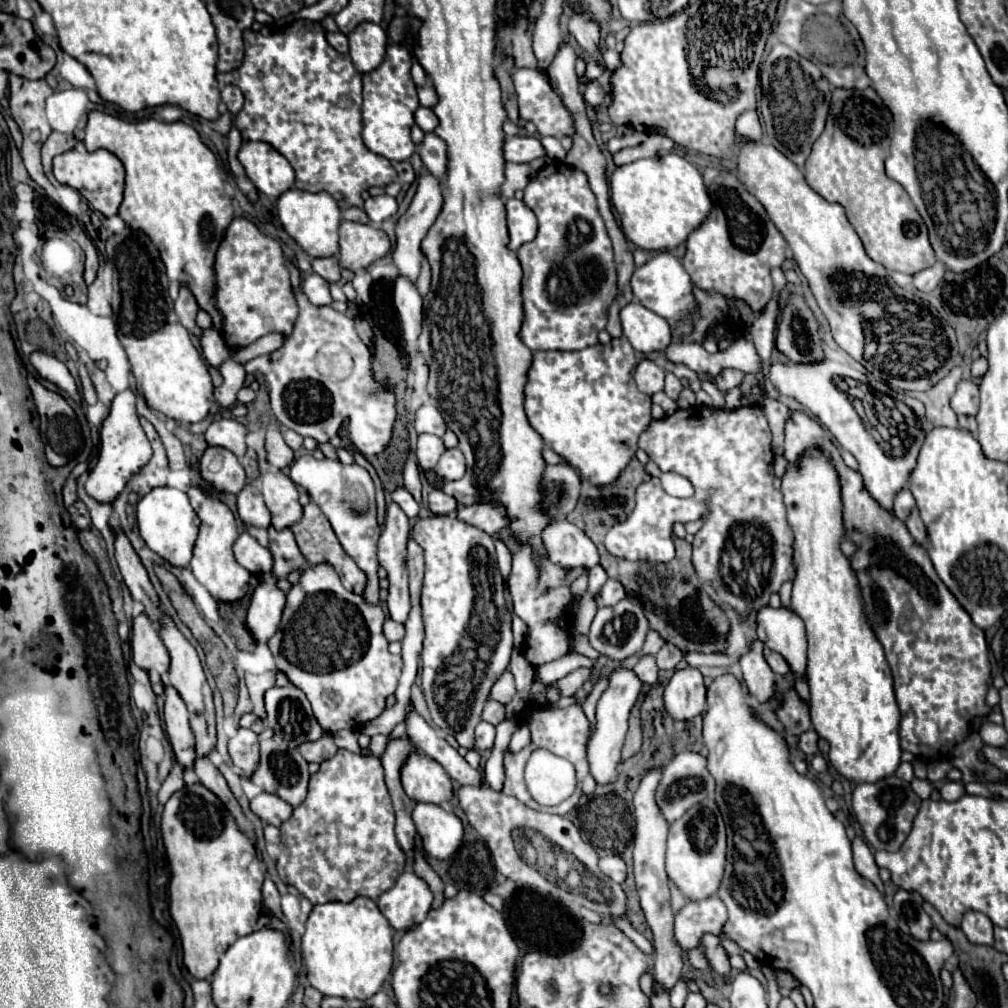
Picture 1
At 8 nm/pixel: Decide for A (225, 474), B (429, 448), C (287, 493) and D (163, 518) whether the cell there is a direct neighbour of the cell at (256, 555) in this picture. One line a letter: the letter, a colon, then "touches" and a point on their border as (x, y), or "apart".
A: apart
B: apart
C: apart
D: apart

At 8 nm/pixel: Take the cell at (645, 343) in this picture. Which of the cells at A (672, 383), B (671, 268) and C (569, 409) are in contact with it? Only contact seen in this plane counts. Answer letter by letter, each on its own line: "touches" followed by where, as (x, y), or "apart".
A: apart
B: touches (653, 311)
C: touches (629, 342)

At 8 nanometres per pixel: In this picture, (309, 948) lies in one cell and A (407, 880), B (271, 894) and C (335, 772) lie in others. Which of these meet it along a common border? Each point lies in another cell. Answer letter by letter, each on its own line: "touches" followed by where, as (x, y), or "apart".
A: touches (385, 917)
B: apart
C: touches (347, 903)

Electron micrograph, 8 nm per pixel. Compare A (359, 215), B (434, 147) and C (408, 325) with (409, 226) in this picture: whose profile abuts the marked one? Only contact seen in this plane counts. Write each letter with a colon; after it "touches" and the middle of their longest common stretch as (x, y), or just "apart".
A: apart
B: touches (432, 175)
C: touches (407, 277)

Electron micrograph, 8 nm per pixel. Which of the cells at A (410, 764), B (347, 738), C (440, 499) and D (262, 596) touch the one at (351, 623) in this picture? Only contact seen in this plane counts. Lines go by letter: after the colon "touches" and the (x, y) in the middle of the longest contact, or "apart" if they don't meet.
A: apart
B: touches (346, 728)
C: apart
D: touches (280, 619)

